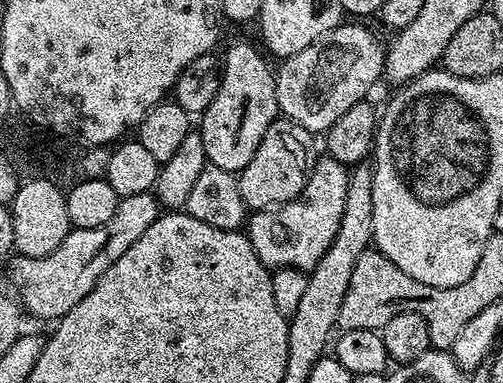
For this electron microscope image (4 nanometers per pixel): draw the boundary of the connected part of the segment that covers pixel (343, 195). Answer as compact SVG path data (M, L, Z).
M328 155L322 156L322 161L312 166L309 182L303 191L293 201L286 205L278 205L276 209L262 209L254 212L247 221L247 236L255 247L255 255L265 265L266 269L304 269L315 267L331 243L335 239L335 231L339 231L339 219L343 219L343 203L347 203L347 187L349 186L350 170L343 163Z

